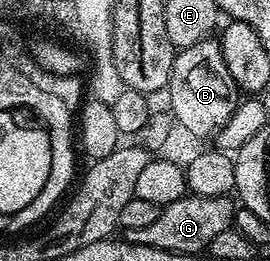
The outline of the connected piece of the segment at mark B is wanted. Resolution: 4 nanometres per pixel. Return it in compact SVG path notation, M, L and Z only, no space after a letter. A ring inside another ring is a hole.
M209 37L198 41L198 45L177 50L167 95L175 122L192 136L204 139L224 130L226 121L236 112L238 88L234 77L230 77L230 69L226 69L226 57L222 57L222 49L215 38Z

